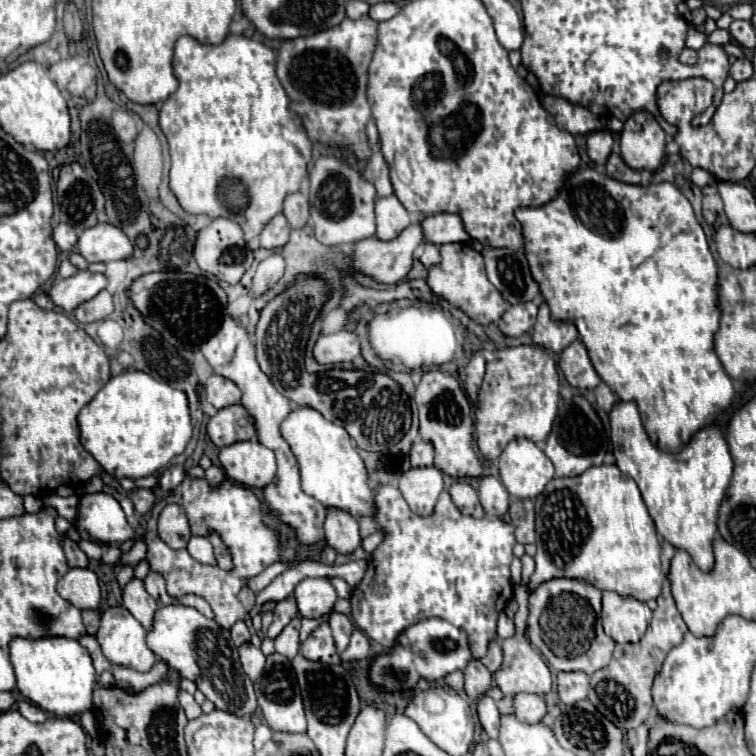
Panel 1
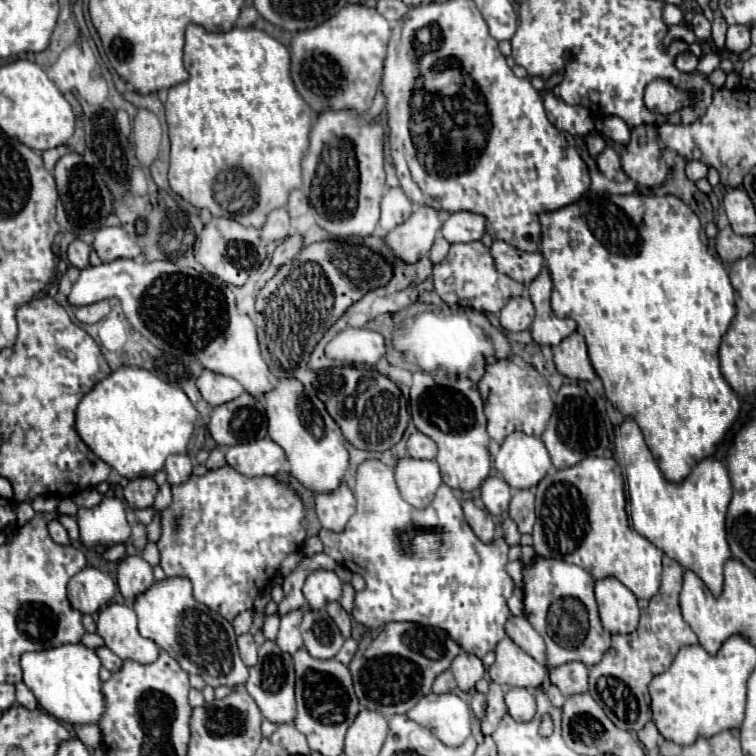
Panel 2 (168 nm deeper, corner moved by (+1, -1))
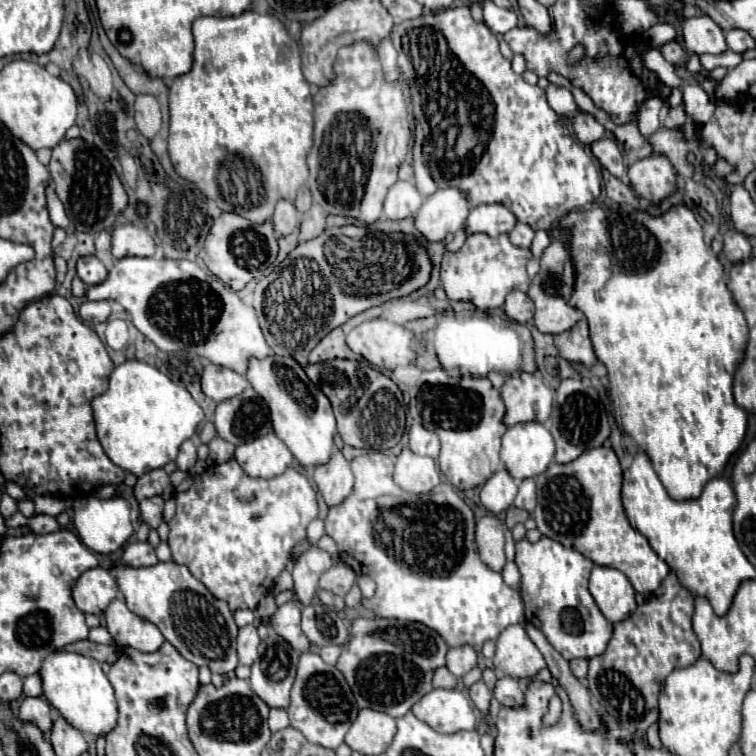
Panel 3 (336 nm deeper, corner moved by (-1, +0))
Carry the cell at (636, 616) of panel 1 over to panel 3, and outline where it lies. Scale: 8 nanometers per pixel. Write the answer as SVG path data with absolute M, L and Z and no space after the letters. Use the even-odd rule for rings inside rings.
M593 566L589 578L589 592L593 594L603 616L615 624L635 612L635 588L627 576L615 568Z

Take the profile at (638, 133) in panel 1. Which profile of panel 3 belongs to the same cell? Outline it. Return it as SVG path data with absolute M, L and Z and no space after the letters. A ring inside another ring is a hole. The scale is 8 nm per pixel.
M661 154L645 156L631 164L627 174L637 196L651 198L655 204L659 204L659 200L663 200L667 194L675 190L677 172L667 156Z

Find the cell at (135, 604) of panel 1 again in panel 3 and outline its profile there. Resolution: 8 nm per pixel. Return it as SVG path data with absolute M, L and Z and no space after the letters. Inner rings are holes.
M131 542L123 550L123 564L131 568L147 568L157 564L157 556L147 542Z

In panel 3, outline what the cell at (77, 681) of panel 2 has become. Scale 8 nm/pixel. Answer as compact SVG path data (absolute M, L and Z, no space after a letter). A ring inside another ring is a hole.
M53 652L47 656L39 670L43 682L43 696L47 702L61 712L61 716L71 722L81 732L91 732L93 736L105 736L117 722L117 702L113 686L107 680L101 664L93 658L75 652Z

